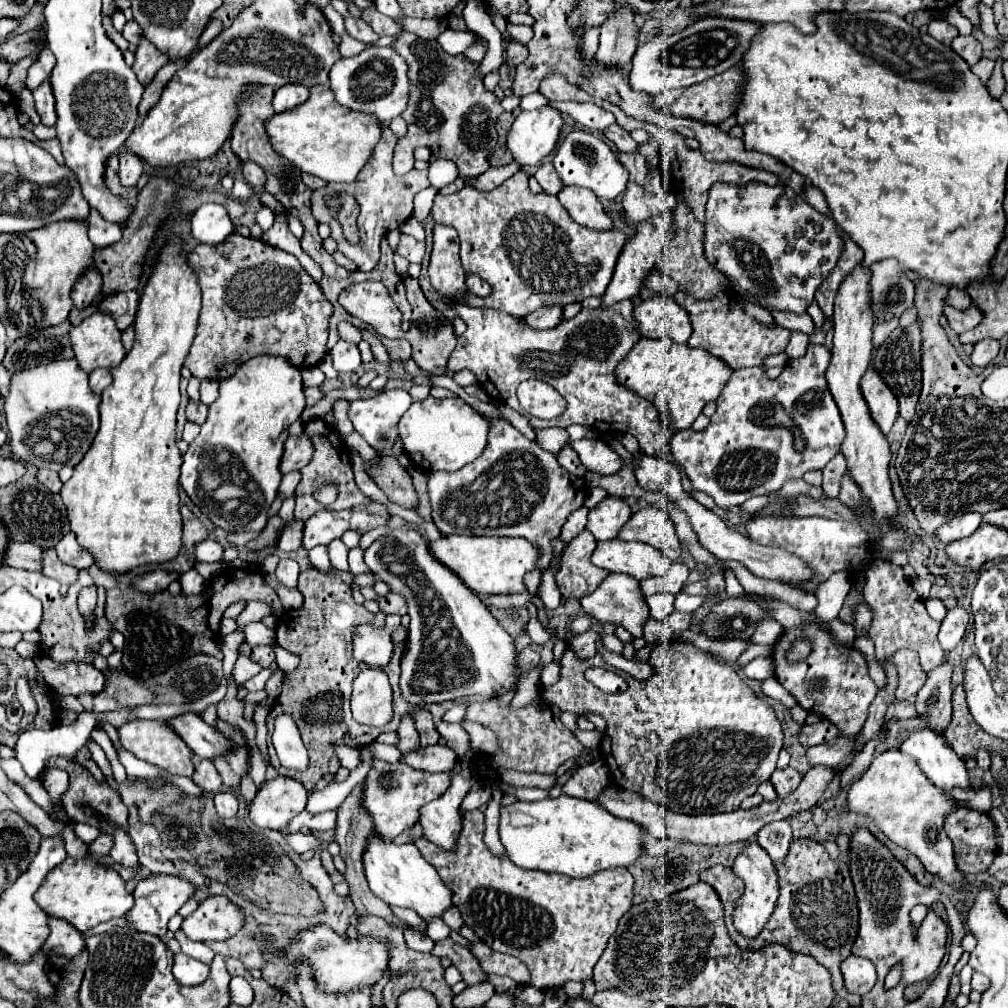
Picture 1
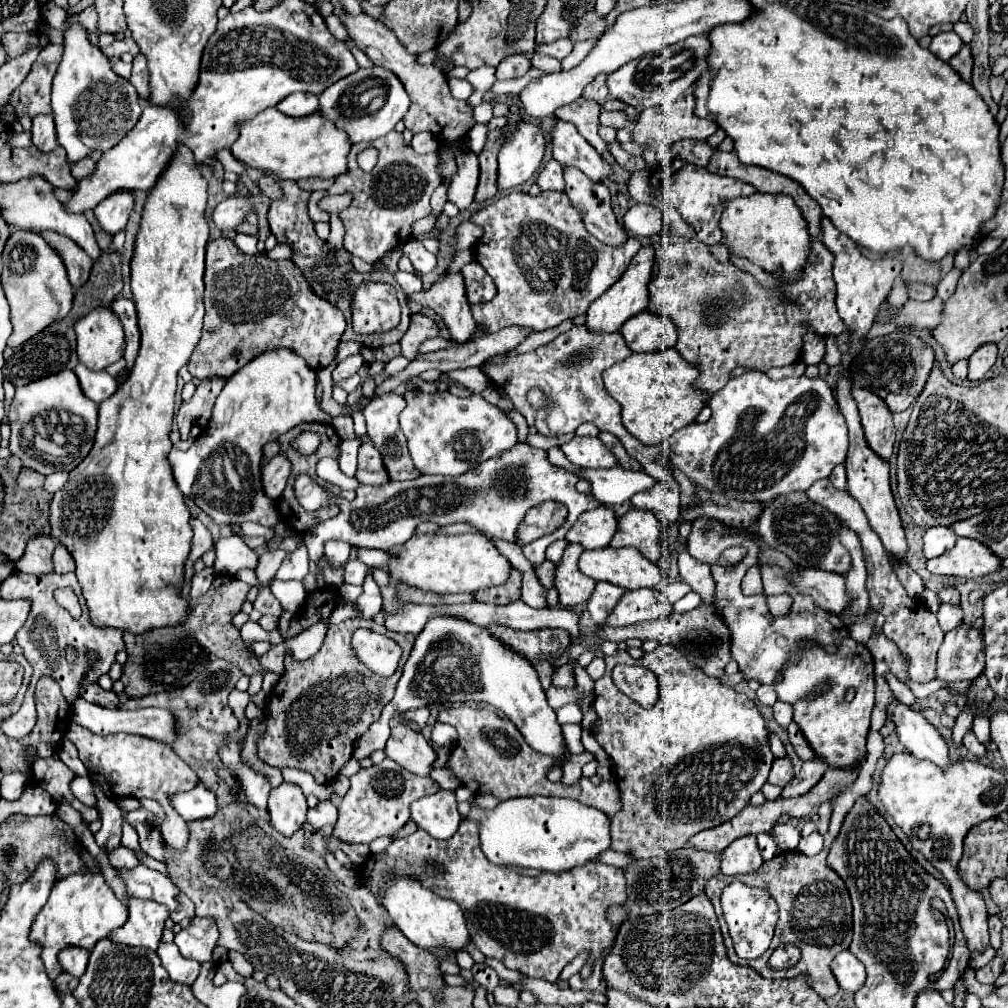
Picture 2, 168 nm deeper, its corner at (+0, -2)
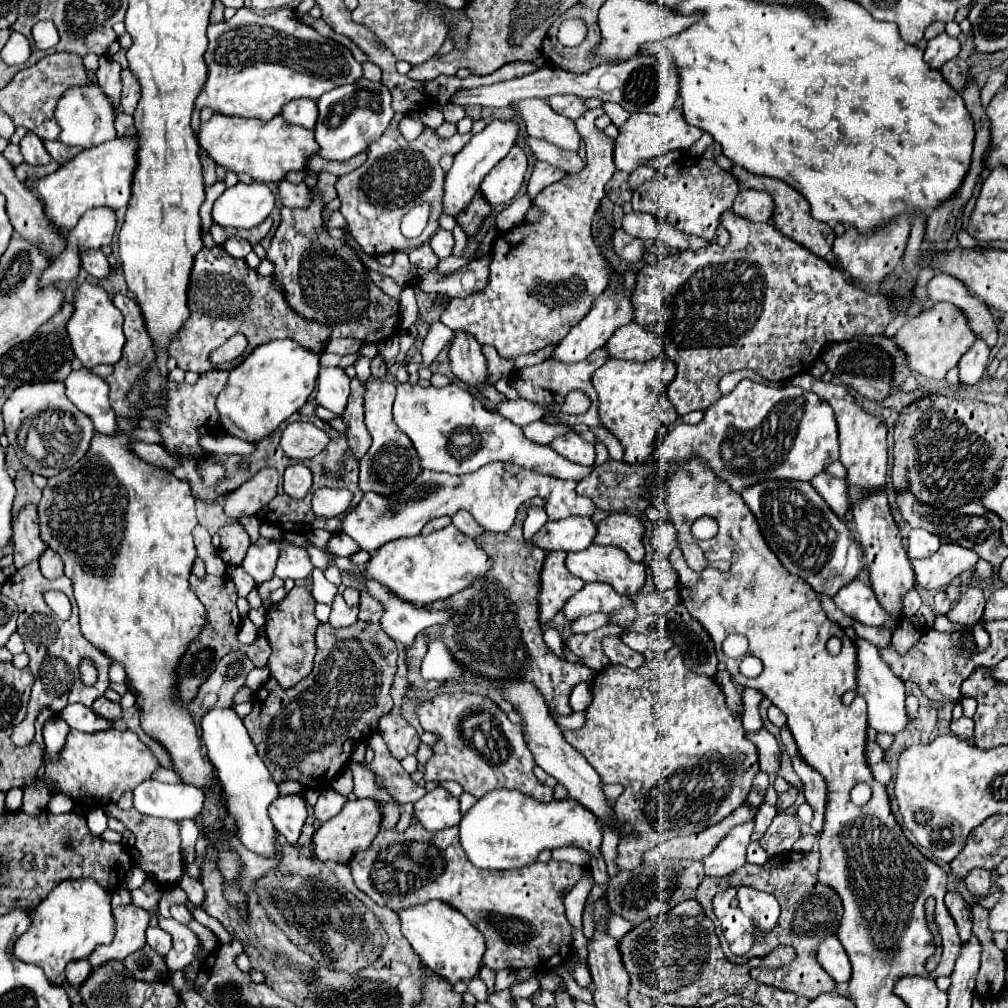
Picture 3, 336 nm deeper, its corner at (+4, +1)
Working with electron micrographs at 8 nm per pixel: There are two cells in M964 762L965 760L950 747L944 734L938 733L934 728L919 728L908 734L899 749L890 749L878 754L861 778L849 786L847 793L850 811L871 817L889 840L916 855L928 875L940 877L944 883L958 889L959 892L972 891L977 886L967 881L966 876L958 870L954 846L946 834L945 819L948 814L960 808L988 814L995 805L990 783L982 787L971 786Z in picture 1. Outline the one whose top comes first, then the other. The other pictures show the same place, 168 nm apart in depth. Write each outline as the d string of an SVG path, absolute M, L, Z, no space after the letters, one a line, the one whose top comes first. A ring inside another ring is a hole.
M924 727L908 734L899 748L902 753L917 759L924 775L943 790L971 786L965 760L950 747L944 734Z
M890 749L878 754L867 768L866 772L860 779L856 780L848 788L847 802L850 811L871 817L876 826L881 829L882 833L892 840L896 845L900 845L902 849L911 854L916 855L920 863L925 867L928 875L940 877L944 883L958 889L958 891L972 891L974 883L966 880L966 876L958 870L957 859L955 858L954 846L949 835L945 830L945 819L948 814L965 808L978 813L988 814L995 805L992 800L992 791L990 783L982 785L982 787L968 788L953 787L949 791L934 785L924 772L920 770L919 763L915 757L910 754L902 753L899 749Z

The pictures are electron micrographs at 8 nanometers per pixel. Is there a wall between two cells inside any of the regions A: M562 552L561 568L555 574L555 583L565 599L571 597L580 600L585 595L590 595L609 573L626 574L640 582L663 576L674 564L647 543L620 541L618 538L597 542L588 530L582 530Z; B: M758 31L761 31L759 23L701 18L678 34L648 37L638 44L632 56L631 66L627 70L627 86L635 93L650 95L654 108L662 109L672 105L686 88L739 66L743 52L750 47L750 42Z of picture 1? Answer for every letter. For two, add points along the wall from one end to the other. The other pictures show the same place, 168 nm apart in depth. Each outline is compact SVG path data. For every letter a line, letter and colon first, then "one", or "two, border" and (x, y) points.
A: two, border (597, 542), (591, 552), (590, 561), (595, 566), (609, 572)
B: two, border (685, 88), (683, 86), (671, 88), (656, 94), (652, 98)

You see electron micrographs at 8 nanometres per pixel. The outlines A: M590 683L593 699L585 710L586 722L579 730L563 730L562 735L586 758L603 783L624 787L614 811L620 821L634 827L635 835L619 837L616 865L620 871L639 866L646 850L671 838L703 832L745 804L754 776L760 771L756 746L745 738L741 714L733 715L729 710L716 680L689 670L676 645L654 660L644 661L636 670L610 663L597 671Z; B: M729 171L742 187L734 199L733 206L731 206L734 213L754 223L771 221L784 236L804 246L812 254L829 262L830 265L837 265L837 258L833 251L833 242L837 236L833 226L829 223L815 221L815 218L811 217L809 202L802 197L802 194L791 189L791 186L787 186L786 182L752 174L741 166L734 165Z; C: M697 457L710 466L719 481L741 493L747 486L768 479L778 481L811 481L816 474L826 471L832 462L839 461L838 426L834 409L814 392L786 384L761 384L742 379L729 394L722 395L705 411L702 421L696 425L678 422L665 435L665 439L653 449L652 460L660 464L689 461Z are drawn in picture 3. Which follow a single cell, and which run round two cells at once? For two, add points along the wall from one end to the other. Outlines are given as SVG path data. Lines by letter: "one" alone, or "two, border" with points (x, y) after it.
A: one
B: two, border (742, 188), (757, 188), (765, 191), (770, 196), (773, 202), (771, 220)
C: one

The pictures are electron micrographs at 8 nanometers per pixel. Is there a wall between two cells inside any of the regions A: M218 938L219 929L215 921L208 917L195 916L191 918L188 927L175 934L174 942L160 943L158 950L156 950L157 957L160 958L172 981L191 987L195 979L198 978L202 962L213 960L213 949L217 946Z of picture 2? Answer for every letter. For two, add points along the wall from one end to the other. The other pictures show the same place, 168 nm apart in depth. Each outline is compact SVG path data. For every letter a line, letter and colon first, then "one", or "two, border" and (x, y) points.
A: two, border (174, 942), (177, 949), (184, 956), (198, 960), (201, 963)

